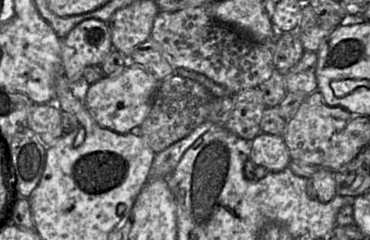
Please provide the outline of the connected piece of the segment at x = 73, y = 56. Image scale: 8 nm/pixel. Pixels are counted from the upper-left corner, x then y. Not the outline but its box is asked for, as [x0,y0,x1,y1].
[61,18,113,84]

